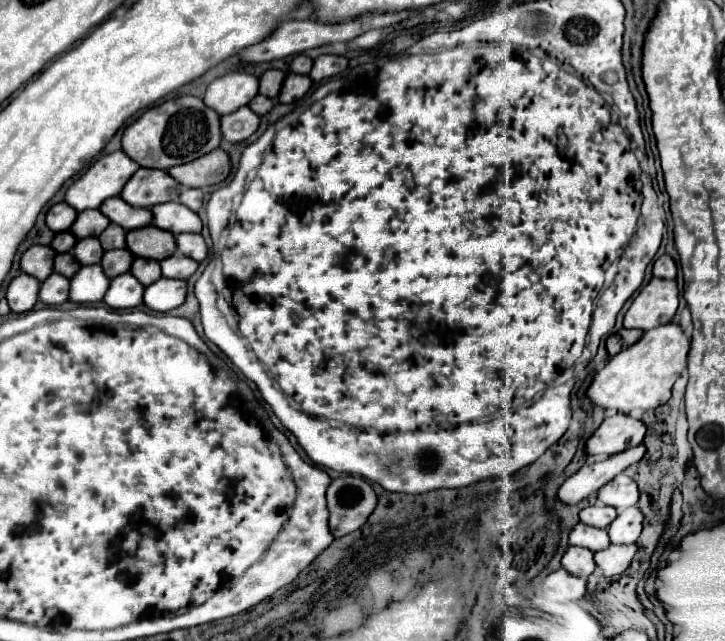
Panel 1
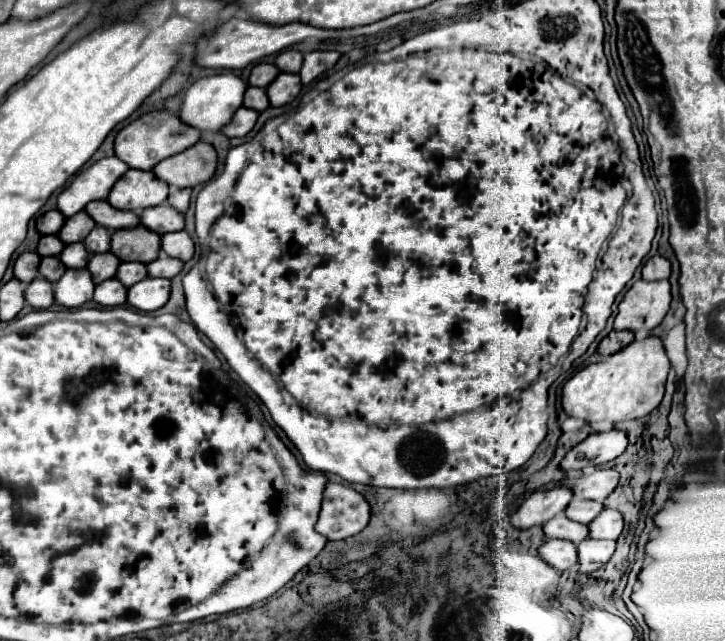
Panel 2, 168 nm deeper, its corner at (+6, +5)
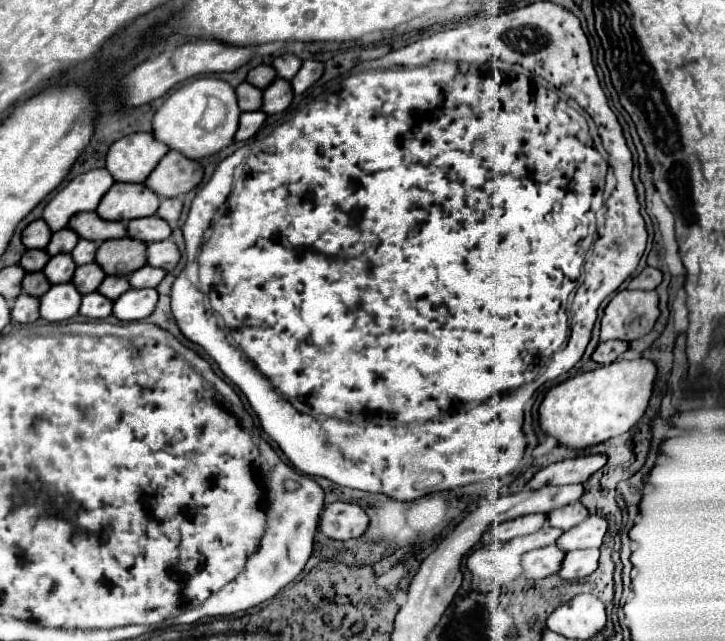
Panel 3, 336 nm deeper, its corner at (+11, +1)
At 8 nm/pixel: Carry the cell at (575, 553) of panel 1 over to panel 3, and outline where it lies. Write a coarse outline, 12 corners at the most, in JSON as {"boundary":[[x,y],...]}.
{"boundary":[[555,545],[521,557],[527,579],[559,571],[565,553]]}

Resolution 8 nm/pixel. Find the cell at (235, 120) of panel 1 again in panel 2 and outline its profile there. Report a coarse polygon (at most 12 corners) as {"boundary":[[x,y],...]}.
{"boundary":[[240,107],[222,127],[226,137],[244,137],[252,131],[258,111]]}

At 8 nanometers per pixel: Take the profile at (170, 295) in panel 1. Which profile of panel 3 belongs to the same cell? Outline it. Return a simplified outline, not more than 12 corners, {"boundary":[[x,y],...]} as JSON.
{"boundary":[[129,289],[113,303],[119,321],[153,313],[155,289]]}

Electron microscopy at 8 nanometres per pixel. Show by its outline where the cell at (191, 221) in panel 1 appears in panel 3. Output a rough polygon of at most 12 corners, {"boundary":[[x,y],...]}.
{"boundary":[[159,217],[127,223],[127,235],[153,243],[171,237],[169,223]]}

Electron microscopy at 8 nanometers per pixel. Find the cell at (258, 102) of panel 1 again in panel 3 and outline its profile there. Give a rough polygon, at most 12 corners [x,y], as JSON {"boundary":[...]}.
{"boundary":[[241,83],[237,99],[241,111],[259,111],[263,91]]}

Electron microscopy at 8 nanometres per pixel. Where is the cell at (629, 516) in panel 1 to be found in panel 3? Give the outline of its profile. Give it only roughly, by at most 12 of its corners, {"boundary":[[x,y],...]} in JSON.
{"boundary":[[603,517],[585,523],[557,539],[561,551],[601,547],[607,531]]}

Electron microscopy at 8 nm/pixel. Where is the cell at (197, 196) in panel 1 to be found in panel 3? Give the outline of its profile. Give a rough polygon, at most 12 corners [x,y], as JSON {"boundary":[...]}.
{"boundary":[[179,197],[161,199],[157,217],[175,223],[181,215]]}

